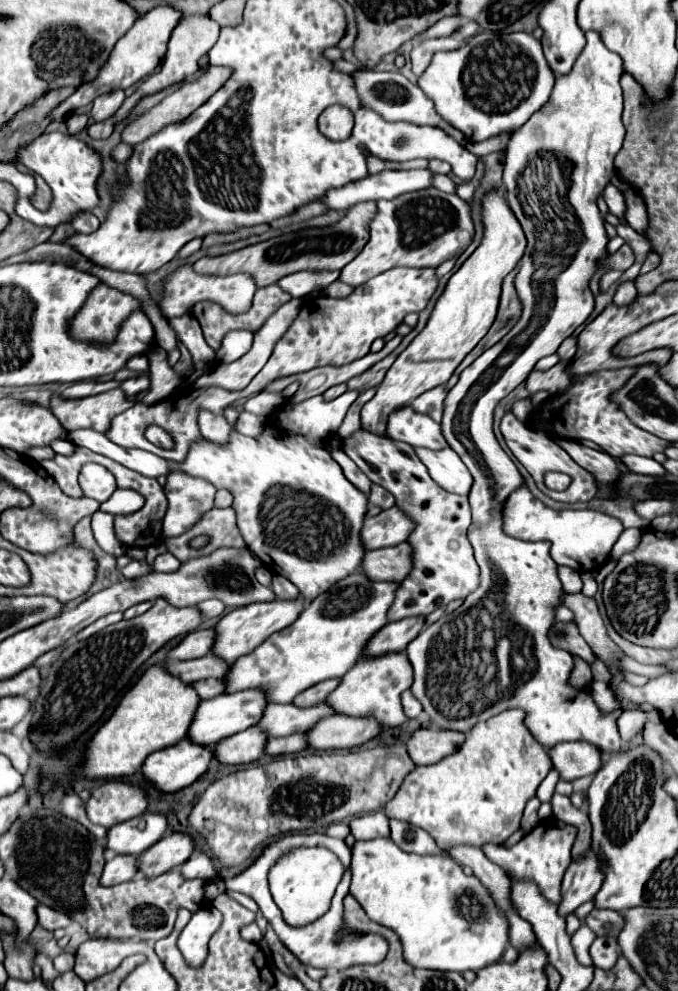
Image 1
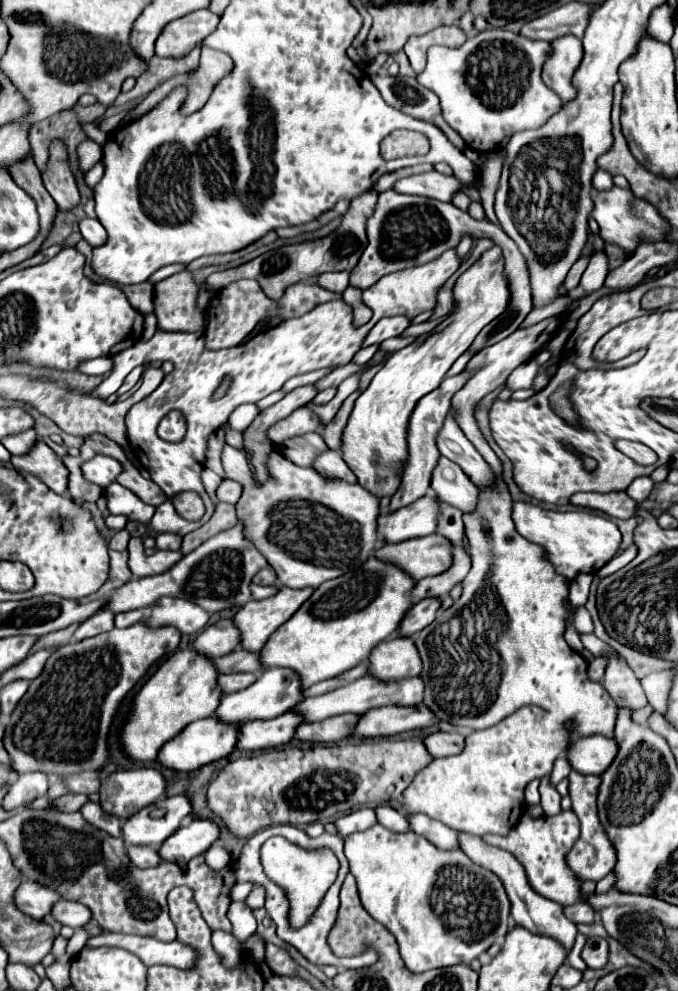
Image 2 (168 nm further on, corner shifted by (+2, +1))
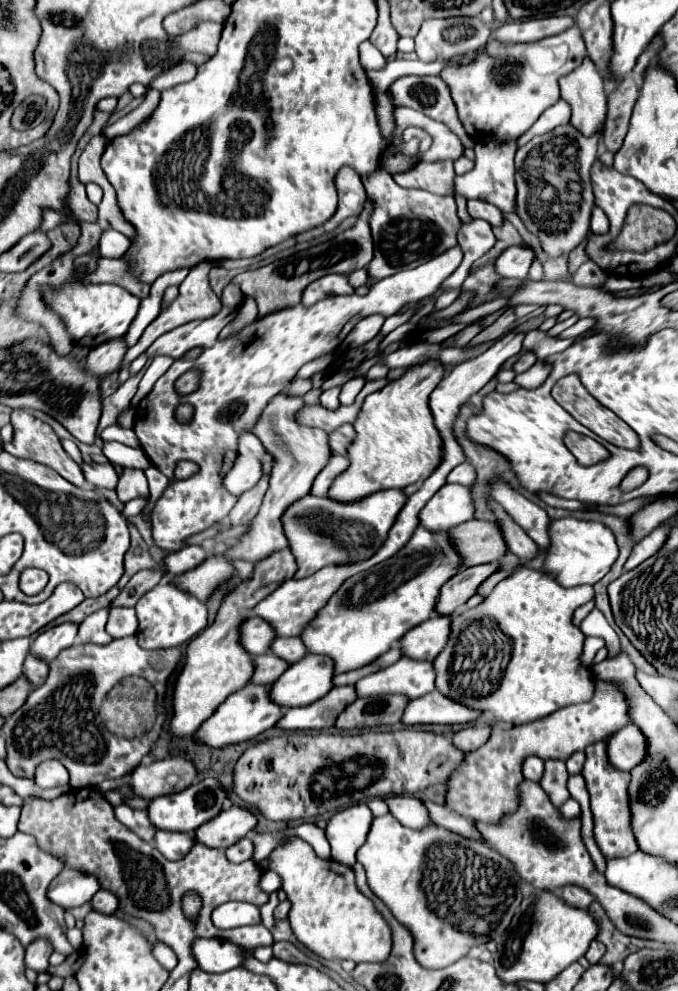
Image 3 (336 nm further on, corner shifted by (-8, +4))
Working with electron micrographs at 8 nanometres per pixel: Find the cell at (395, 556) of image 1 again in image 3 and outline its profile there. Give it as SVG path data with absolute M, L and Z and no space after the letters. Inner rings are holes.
M471 519L467 523L461 523L459 527L451 527L451 531L447 531L445 535L459 555L461 569L491 563L499 559L507 549L497 525L489 521Z

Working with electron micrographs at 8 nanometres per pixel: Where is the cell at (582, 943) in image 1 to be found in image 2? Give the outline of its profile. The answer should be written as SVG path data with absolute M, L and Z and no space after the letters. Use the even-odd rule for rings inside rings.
M577 934L577 940L575 940L575 944L573 944L573 948L571 948L569 956L567 956L567 964L573 966L575 970L581 970L581 972L587 968L587 964L581 960L581 950L583 950L583 946L585 946L585 936Z

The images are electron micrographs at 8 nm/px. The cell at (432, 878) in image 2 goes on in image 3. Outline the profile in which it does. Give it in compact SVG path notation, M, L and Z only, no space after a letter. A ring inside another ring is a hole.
M393 815L375 817L367 841L357 853L357 861L367 871L371 891L391 909L395 919L411 931L415 941L415 959L425 969L443 969L461 957L467 957L475 945L491 941L495 929L501 929L503 935L523 899L519 883L521 877L511 861L507 861L487 843L463 839L439 825L415 831L403 827Z

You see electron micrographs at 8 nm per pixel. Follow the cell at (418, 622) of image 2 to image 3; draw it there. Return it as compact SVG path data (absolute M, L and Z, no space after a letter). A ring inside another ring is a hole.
M495 563L489 565L477 565L477 567L469 567L459 571L457 575L453 575L439 593L437 605L435 605L435 613L437 615L453 615L471 595L475 595L475 589L479 587L479 583L491 575L495 571Z

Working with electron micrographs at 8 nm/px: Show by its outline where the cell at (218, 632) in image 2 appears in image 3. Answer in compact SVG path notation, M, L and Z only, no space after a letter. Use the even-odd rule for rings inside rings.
M249 617L239 625L239 643L251 657L265 655L271 639L275 639L271 625L259 617Z

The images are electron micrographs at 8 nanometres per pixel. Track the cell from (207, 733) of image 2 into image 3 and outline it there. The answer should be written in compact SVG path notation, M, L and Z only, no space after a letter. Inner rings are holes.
M247 683L247 687L239 689L235 695L231 695L231 699L221 703L217 707L217 711L197 729L195 743L209 745L215 749L225 747L225 745L245 743L245 741L257 737L259 733L263 733L265 729L273 727L281 715L283 715L283 709L279 705L271 703L271 699L269 699L269 685Z

